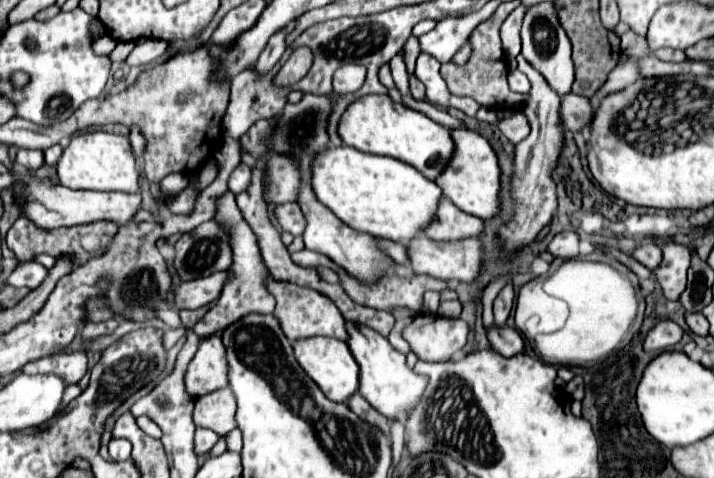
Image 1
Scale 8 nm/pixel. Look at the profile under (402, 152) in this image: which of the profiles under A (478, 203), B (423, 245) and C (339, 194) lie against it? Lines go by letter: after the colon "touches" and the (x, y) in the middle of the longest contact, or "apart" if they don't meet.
A: touches (450, 154)
B: apart
C: touches (390, 157)

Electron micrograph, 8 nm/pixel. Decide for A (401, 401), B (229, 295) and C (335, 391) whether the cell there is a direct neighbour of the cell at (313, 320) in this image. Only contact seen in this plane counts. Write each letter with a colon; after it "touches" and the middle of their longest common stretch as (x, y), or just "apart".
A: touches (345, 330)
B: touches (270, 293)
C: touches (318, 336)

